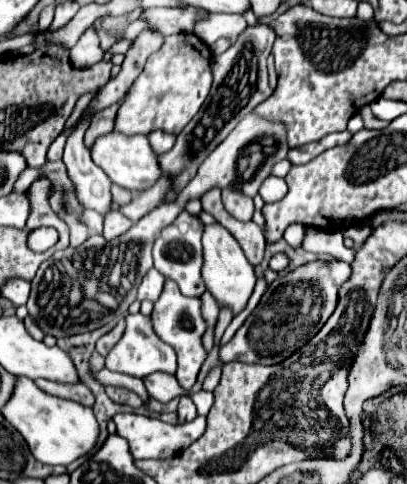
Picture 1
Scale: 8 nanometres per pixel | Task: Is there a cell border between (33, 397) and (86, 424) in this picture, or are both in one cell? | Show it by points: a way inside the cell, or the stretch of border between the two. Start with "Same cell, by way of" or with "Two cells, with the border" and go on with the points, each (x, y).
Same cell, by way of (72, 414)

